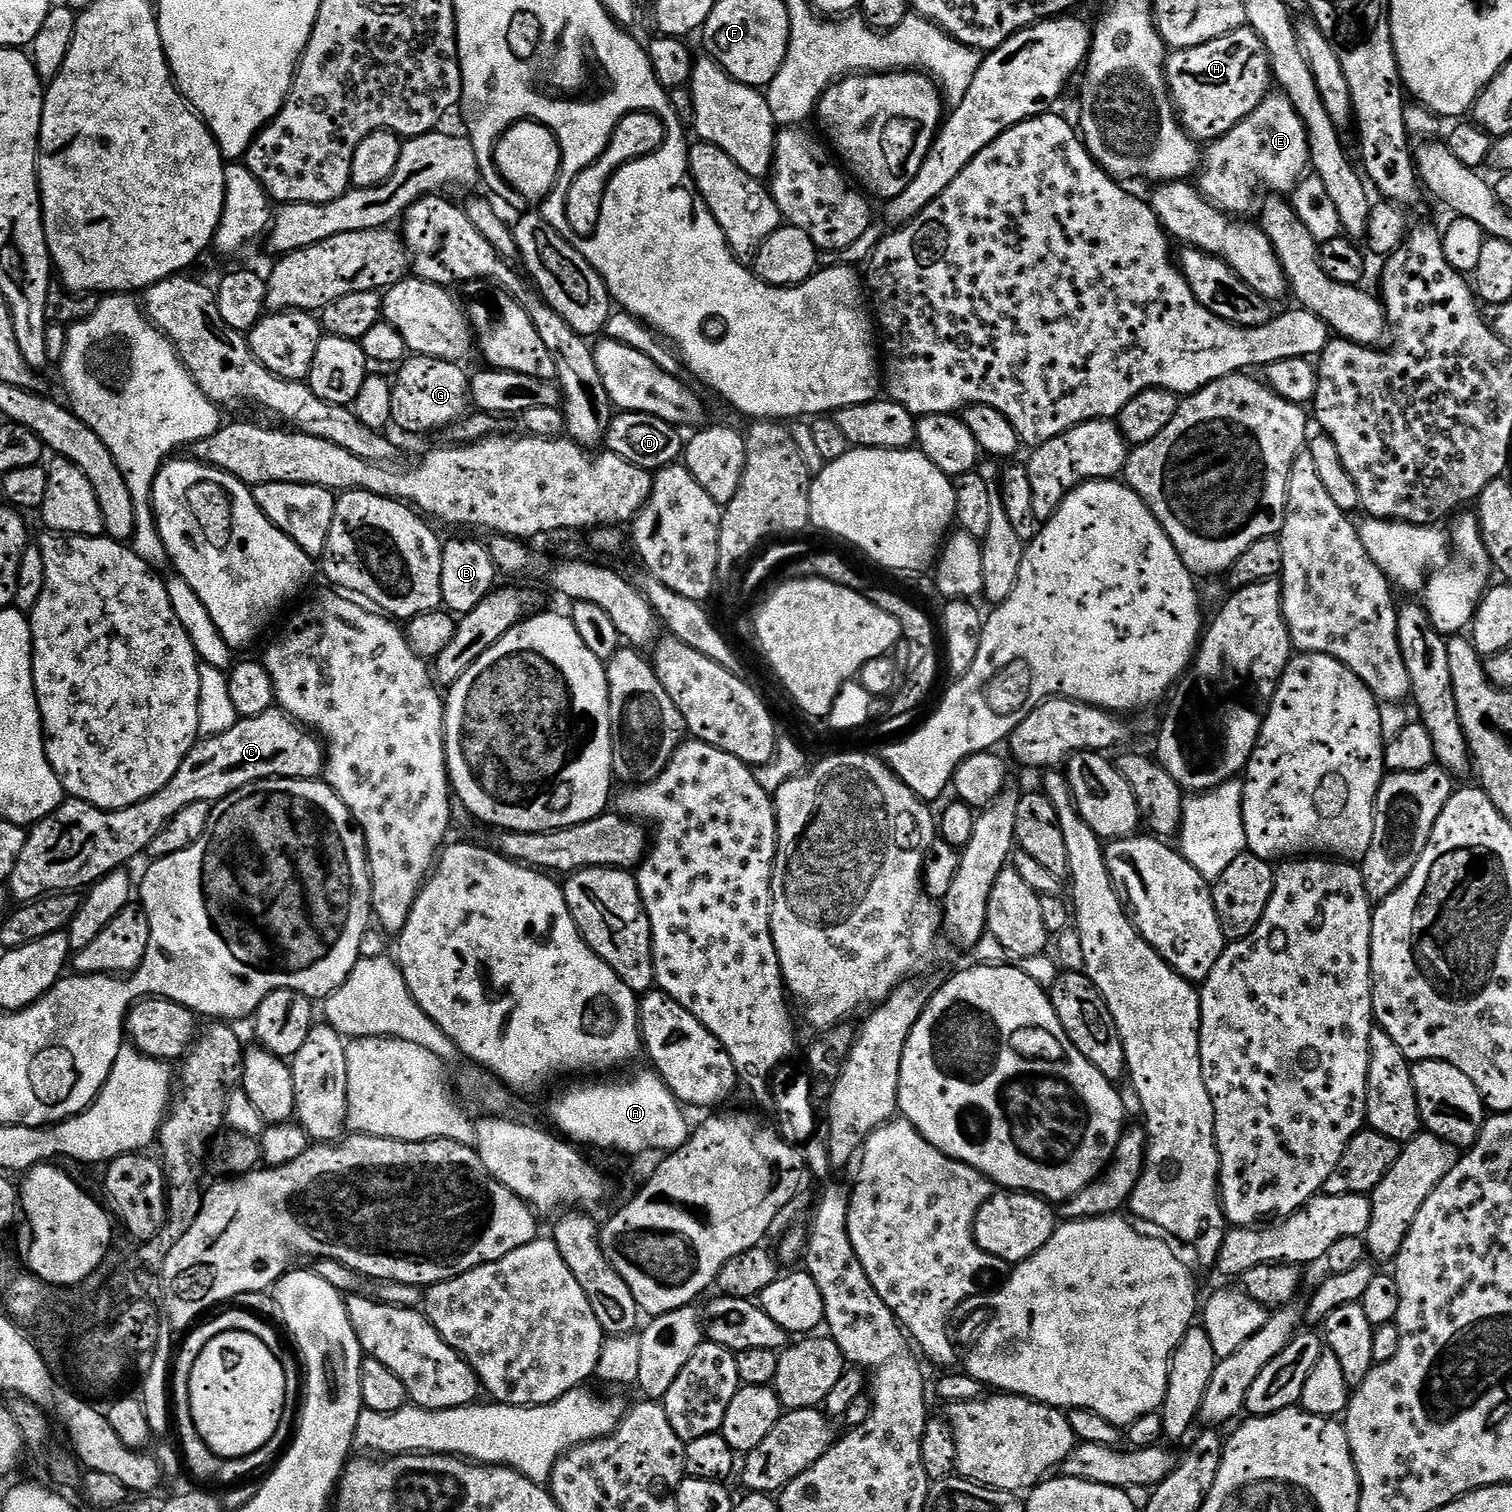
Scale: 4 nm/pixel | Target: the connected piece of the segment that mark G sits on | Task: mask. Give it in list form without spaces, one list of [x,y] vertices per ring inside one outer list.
[[[409,355],[404,363],[399,365],[400,372],[394,376],[392,384],[392,424],[404,432],[436,432],[439,428],[451,429],[457,420],[463,420],[470,408],[468,395],[469,373],[463,372],[459,363],[451,360],[439,360],[429,356]]]

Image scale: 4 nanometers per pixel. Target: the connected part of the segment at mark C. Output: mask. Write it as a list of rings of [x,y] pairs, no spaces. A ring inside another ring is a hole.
[[[273,706],[256,717],[237,719],[230,730],[194,745],[182,766],[178,766],[178,774],[158,794],[129,808],[112,811],[68,798],[46,819],[31,825],[11,868],[11,899],[35,902],[45,894],[87,889],[102,877],[123,869],[124,863],[139,852],[147,853],[154,834],[178,810],[186,810],[190,802],[225,800],[231,792],[257,780],[314,780],[323,773],[325,763],[325,745],[283,708]]]

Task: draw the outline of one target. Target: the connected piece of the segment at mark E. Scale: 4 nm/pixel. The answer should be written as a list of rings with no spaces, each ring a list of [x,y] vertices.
[[[1270,94],[1234,130],[1203,149],[1198,189],[1221,212],[1244,218],[1252,207],[1257,207],[1256,191],[1260,187],[1269,188],[1267,191],[1272,194],[1291,194],[1305,179],[1311,162],[1308,131],[1302,118],[1298,118],[1298,110],[1294,110],[1290,98]]]

